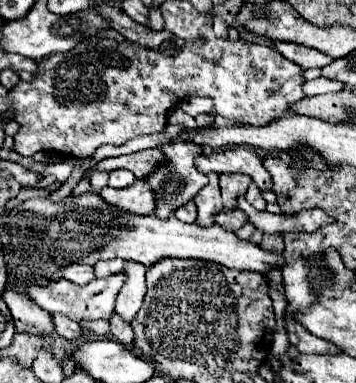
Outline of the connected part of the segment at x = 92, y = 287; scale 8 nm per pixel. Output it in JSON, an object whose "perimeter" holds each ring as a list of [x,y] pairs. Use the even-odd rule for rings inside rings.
{"perimeter":[[[113,274],[111,278],[101,278],[101,280],[91,280],[89,284],[85,286],[79,286],[79,284],[73,284],[73,282],[67,282],[67,280],[53,280],[53,282],[47,282],[45,286],[43,284],[31,284],[27,288],[27,296],[37,304],[41,306],[43,310],[47,312],[61,312],[65,316],[69,316],[71,320],[75,322],[85,322],[85,320],[101,320],[101,318],[109,318],[113,314],[113,308],[115,308],[115,298],[119,294],[123,286],[123,274]]]}

